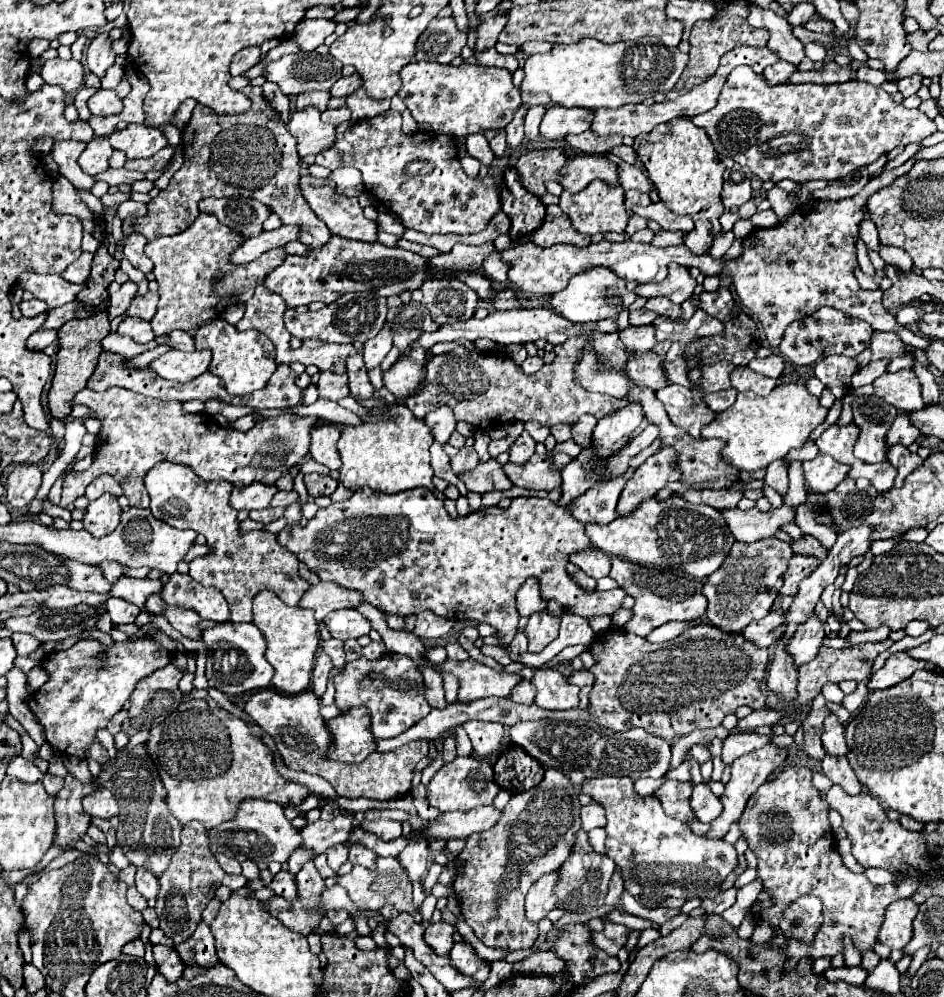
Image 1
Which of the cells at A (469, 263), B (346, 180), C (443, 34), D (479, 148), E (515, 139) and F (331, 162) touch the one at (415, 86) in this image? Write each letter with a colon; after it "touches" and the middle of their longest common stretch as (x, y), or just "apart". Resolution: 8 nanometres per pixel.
A: apart
B: apart
C: touches (431, 60)
D: touches (472, 133)
E: touches (514, 116)
F: touches (444, 134)

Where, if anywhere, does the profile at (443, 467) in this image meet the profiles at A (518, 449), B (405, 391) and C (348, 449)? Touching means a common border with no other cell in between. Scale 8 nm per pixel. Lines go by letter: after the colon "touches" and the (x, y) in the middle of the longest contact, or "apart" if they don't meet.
A: apart
B: apart
C: touches (430, 458)

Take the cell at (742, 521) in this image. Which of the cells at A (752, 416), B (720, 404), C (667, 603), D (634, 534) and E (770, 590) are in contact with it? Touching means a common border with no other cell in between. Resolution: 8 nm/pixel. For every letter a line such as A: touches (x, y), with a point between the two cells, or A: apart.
A: apart
B: apart
C: apart
D: touches (727, 525)
E: touches (755, 541)

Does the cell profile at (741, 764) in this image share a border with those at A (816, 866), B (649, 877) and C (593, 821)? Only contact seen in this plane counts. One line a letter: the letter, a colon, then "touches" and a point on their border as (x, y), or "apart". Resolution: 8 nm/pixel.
A: touches (751, 796)
B: touches (714, 837)
C: apart

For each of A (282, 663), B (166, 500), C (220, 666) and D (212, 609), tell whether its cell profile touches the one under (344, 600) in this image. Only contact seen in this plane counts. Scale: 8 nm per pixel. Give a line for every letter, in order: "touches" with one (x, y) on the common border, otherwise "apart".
A: touches (310, 609)
B: touches (303, 595)
C: apart
D: apart

